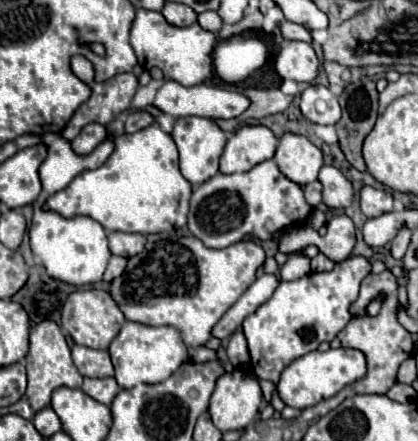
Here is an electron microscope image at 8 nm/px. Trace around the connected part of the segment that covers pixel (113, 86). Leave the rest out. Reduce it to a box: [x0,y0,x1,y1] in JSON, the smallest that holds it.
[60,72,138,142]

